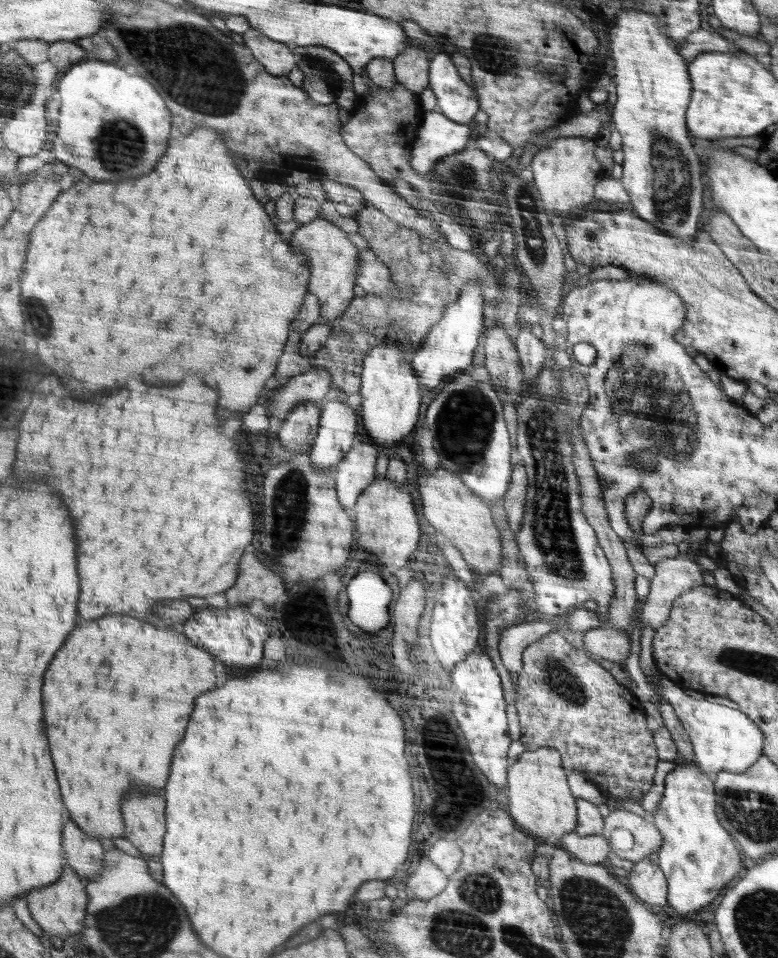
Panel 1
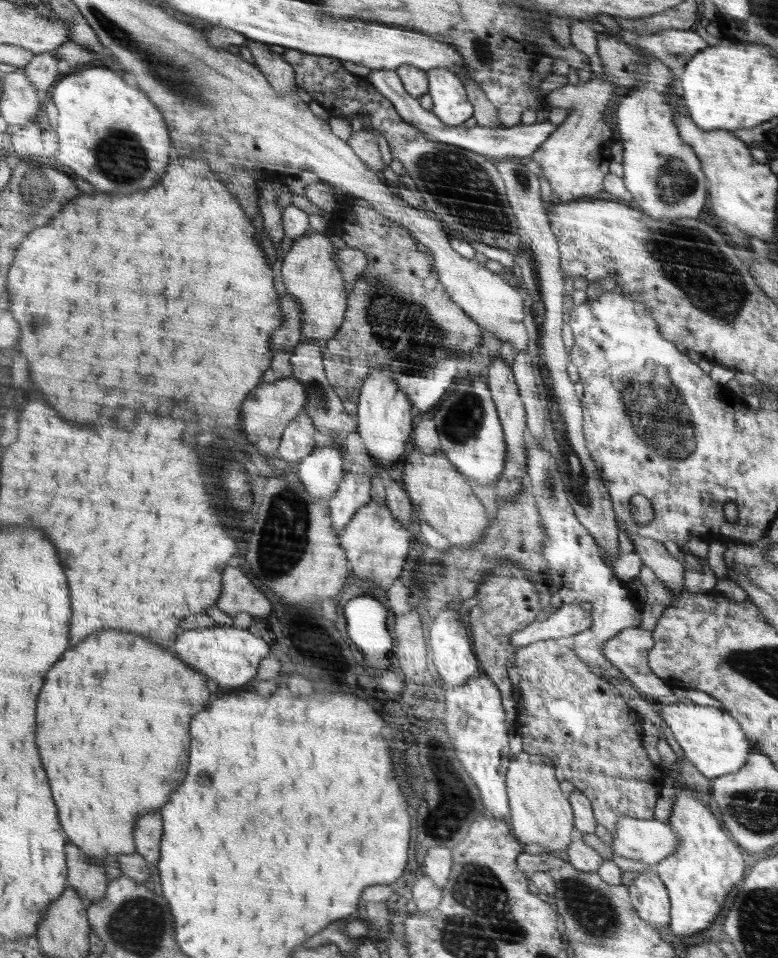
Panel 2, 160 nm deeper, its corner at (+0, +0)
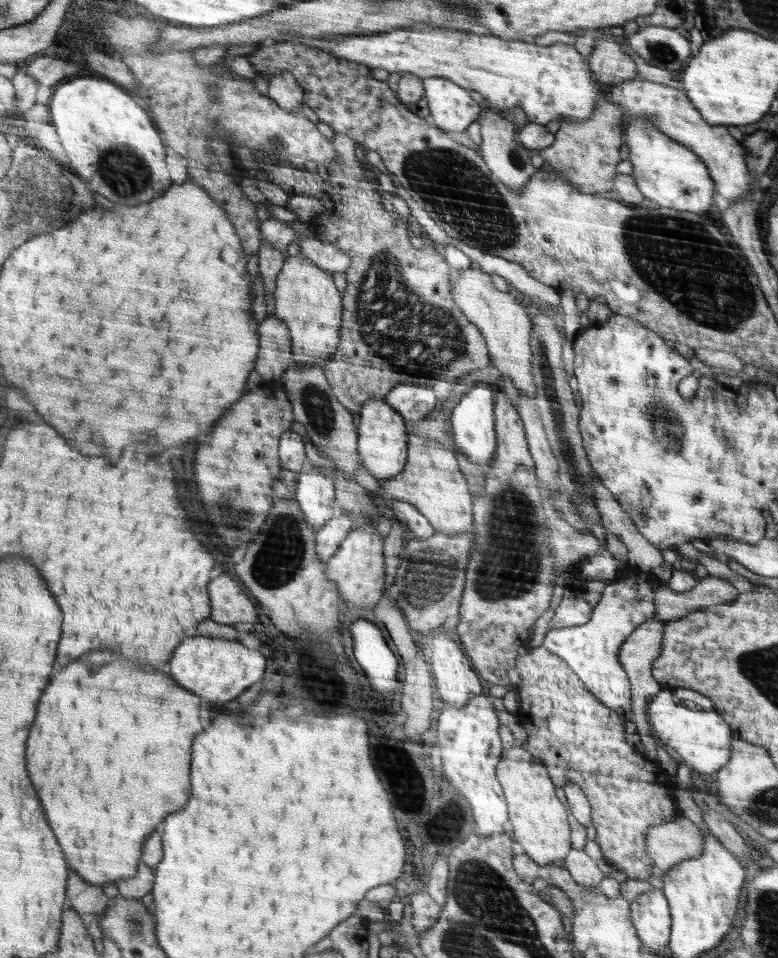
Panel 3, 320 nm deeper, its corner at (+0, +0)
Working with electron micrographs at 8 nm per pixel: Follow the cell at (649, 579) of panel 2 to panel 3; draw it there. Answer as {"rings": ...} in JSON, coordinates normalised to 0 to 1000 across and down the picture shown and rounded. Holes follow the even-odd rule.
{"rings":[[[909,601],[886,618],[866,618],[859,613],[841,613],[843,624],[842,645],[855,650],[871,647],[888,639],[909,633],[936,629],[950,621],[938,608],[928,603]]]}

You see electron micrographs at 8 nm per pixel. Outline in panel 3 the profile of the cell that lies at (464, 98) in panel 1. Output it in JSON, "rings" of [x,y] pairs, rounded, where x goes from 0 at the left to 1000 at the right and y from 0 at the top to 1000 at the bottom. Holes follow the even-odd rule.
{"rings":[[[578,81],[544,84],[553,114],[551,126],[573,139],[596,138],[614,123],[617,111],[604,102],[602,93]]]}

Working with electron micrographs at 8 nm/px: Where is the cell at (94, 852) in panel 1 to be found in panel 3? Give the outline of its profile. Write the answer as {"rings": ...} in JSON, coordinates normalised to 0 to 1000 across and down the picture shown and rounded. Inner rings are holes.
{"rings":[[[91,908],[89,912],[86,934],[87,948],[114,960],[129,956],[136,950],[140,941],[131,925],[113,923],[96,908]]]}

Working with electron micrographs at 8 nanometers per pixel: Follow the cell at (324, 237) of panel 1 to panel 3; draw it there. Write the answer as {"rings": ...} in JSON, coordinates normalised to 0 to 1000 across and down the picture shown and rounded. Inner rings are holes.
{"rings":[[[383,265],[371,267],[357,285],[353,304],[353,328],[368,336],[375,356],[378,383],[401,379],[419,380],[433,367],[438,354],[442,313],[427,291],[427,285],[414,282],[397,269]]]}

